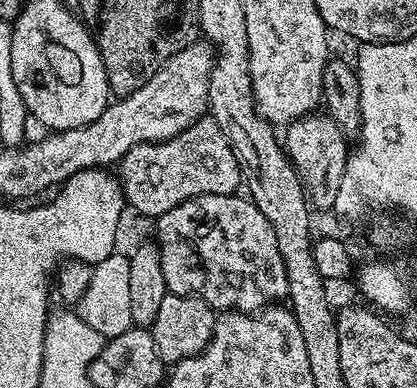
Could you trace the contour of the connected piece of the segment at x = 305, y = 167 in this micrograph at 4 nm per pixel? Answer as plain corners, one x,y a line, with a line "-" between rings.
309,114
301,120
296,120
287,125
283,133
282,143
285,152
288,153
292,167
300,176
304,184
306,199
313,209
325,208
331,210
334,206
334,198
338,194
338,186
342,186
344,171
348,165
350,155
349,137
342,134
342,130
333,122
327,114

